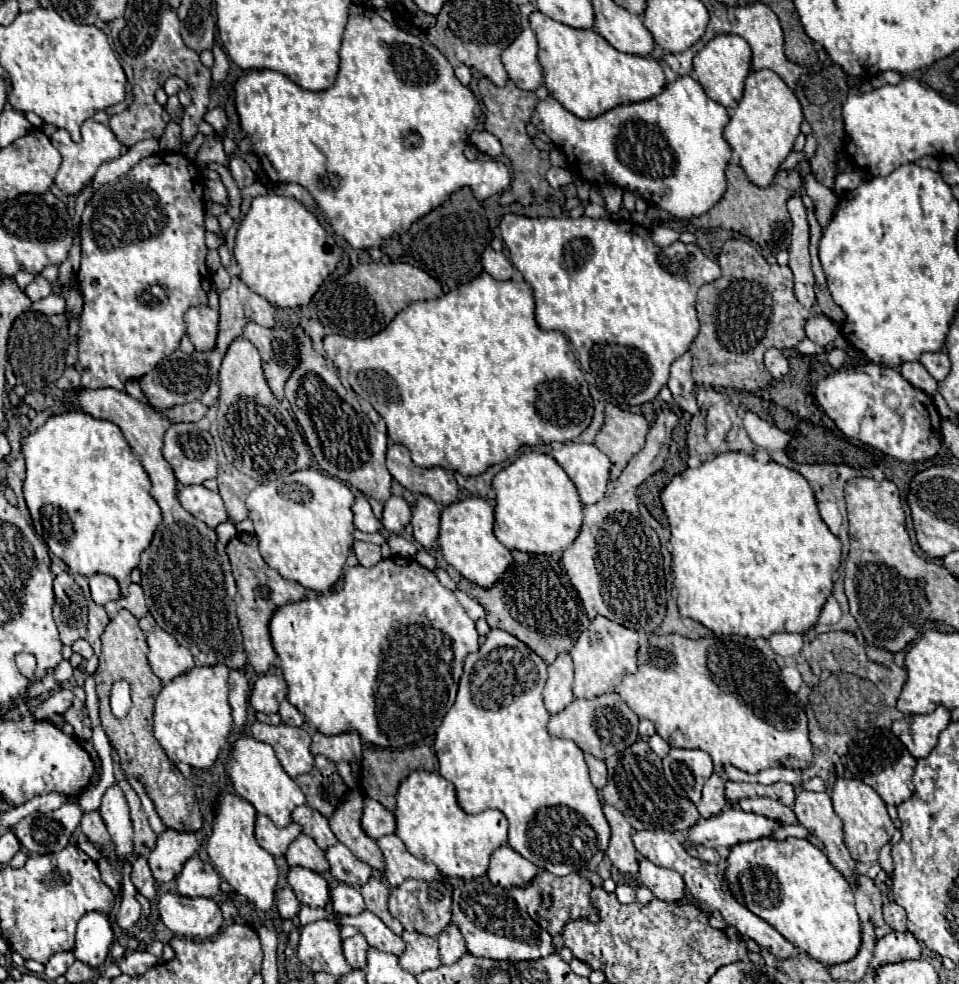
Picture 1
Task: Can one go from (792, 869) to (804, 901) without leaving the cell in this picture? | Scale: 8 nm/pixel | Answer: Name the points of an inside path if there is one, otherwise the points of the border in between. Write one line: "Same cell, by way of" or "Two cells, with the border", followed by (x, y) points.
Same cell, by way of (801, 884), (801, 901)

